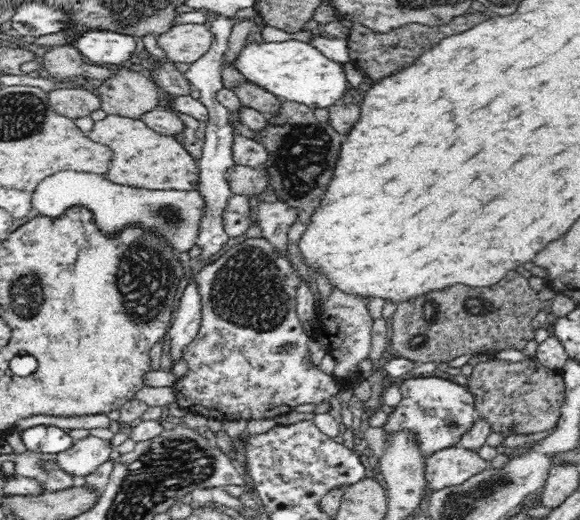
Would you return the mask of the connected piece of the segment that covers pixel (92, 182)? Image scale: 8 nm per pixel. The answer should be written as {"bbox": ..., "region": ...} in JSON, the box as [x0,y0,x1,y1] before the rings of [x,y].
{"bbox":[31,171,205,254],"region":[[[61,171],[48,176],[37,184],[31,193],[32,207],[41,216],[59,218],[72,206],[88,208],[94,216],[96,225],[107,236],[129,226],[143,226],[159,236],[174,248],[177,254],[187,252],[196,244],[200,217],[205,212],[205,197],[197,190],[148,190],[116,184],[97,173]]]}

